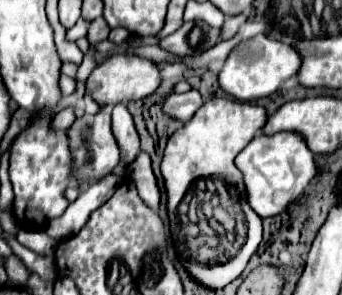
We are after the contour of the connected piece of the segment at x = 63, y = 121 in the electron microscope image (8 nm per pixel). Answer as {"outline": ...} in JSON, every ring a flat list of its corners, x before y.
{"outline":[[63,108,55,118,53,118,53,128,57,130,67,130,75,122,75,108]]}

